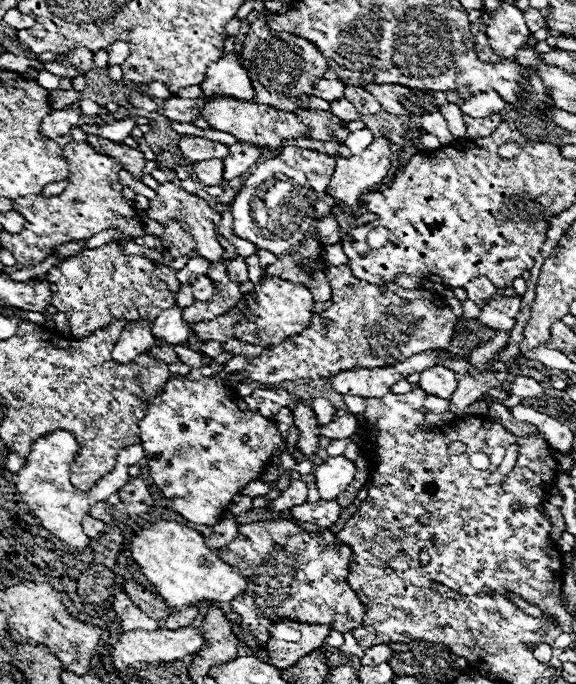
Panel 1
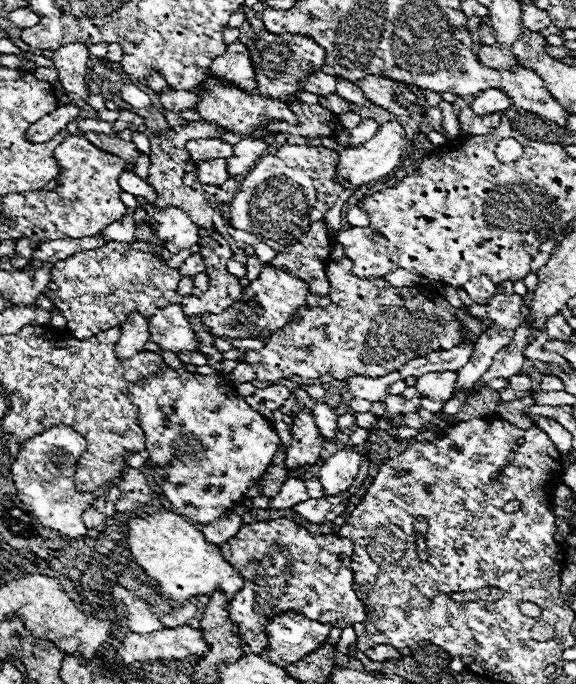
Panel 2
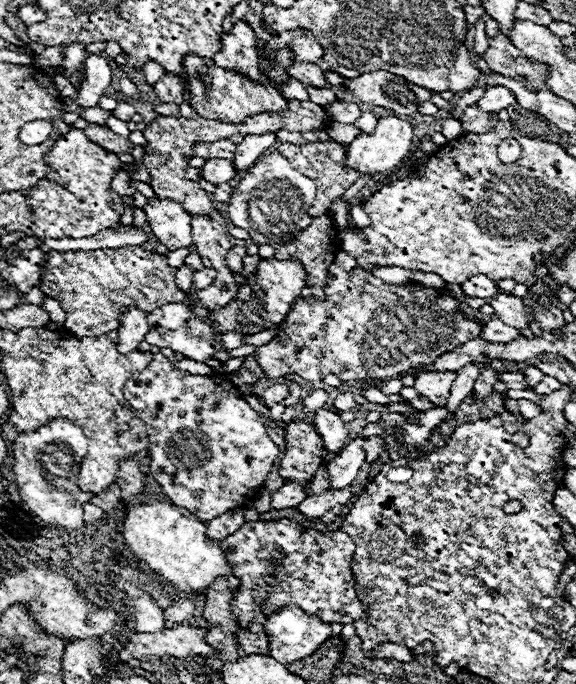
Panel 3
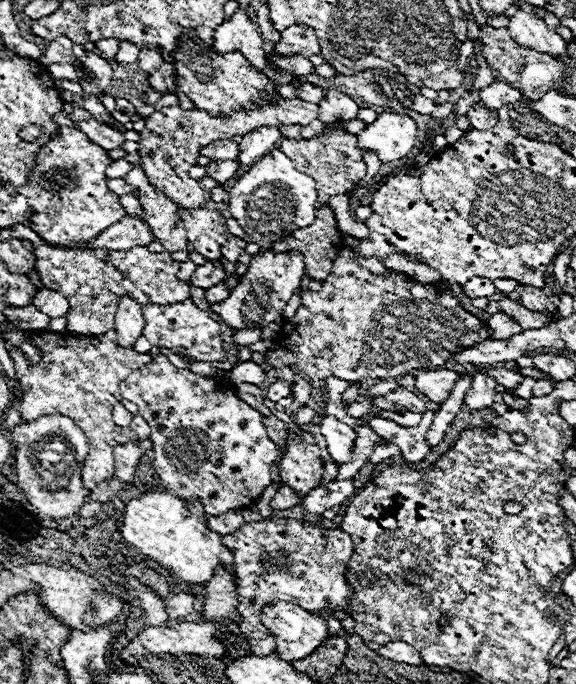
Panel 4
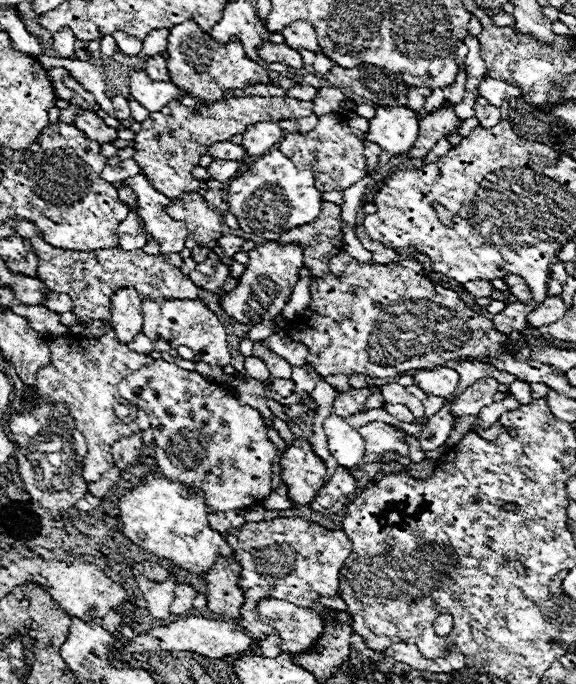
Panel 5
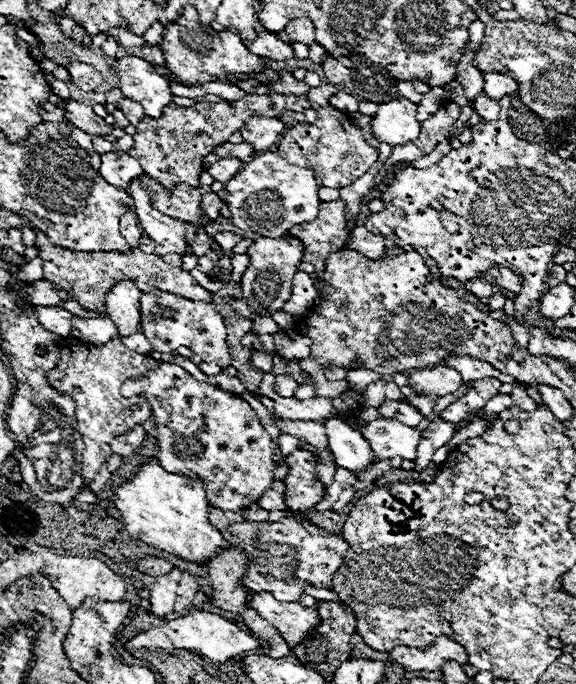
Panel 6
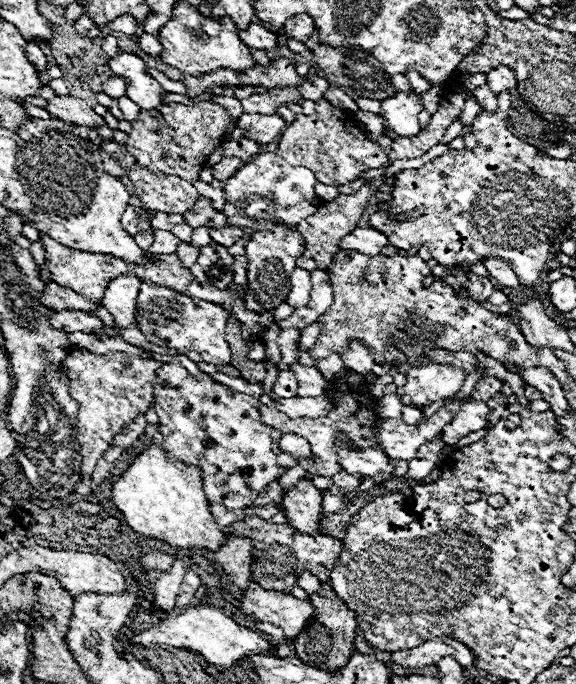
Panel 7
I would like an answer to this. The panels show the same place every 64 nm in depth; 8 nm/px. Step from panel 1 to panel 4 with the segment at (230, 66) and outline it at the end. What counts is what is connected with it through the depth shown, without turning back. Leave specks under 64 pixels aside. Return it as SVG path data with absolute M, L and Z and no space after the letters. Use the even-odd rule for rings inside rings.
M236 8L230 20L214 30L214 48L218 54L238 50L258 70L264 70L268 64L262 42L258 24L248 16L246 8Z

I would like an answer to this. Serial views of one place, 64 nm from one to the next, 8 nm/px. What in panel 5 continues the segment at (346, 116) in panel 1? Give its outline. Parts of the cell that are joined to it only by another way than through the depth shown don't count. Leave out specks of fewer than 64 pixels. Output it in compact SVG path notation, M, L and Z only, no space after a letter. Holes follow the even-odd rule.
M296 84L296 86L286 88L286 96L298 98L298 100L312 100L316 96L316 88L304 86L304 84Z

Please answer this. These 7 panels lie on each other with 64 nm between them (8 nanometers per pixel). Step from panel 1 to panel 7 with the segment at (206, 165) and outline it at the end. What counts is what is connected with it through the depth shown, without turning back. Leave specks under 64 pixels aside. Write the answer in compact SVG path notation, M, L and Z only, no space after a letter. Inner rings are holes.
M222 158L218 164L212 166L212 176L220 182L232 178L232 174L236 174L236 170L244 166L244 162L240 158Z

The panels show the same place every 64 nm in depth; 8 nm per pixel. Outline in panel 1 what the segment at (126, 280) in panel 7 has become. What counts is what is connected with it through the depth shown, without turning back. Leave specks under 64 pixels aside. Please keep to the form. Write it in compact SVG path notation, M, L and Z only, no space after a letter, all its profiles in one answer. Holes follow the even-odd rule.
M142 318L126 322L120 340L114 344L112 358L114 358L114 362L120 362L120 364L130 362L140 354L146 354L154 342L156 340L152 338L150 322L146 322Z

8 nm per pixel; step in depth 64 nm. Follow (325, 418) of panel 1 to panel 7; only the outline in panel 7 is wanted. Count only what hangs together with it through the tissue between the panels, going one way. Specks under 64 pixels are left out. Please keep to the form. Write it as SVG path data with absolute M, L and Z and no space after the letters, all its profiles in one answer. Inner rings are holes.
M340 450L340 464L348 474L362 474L362 476L374 476L382 472L388 464L390 458L382 450Z

